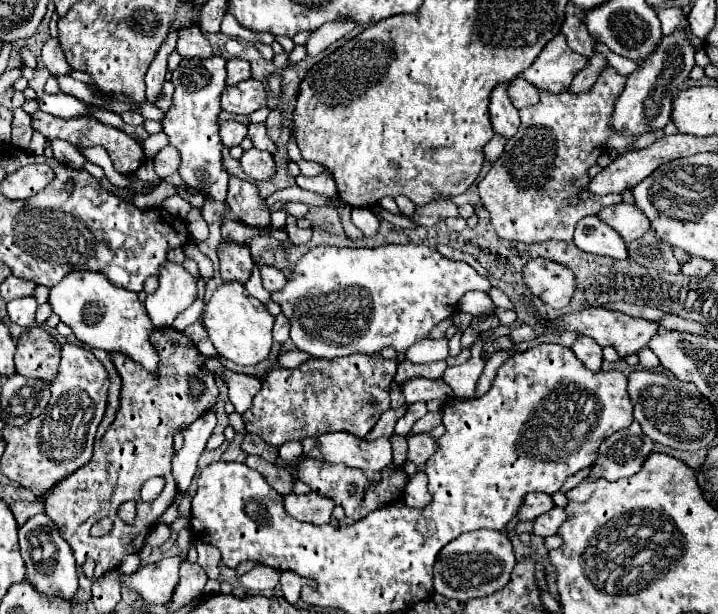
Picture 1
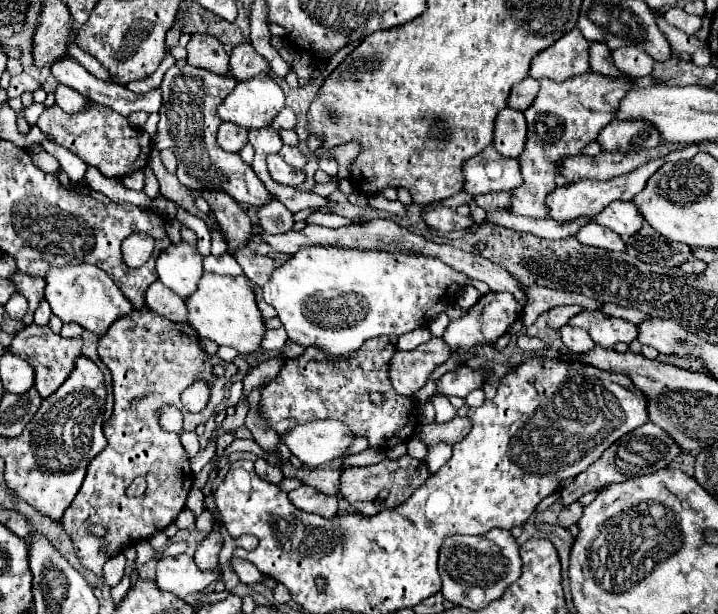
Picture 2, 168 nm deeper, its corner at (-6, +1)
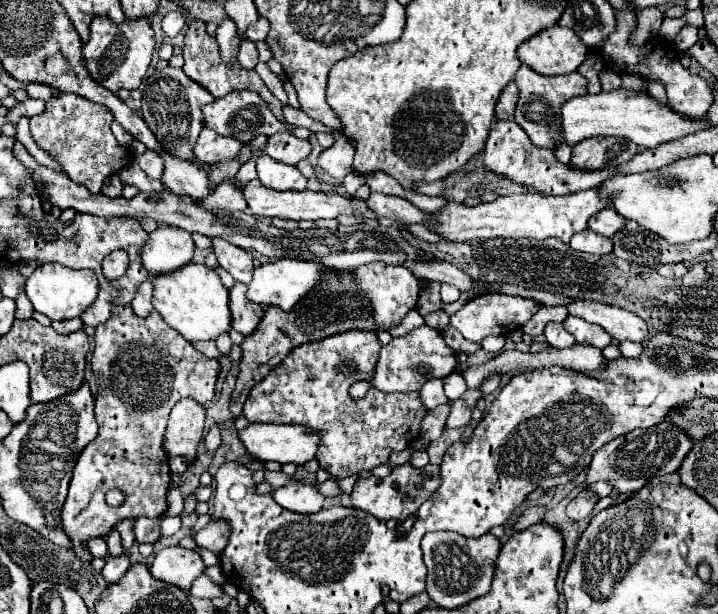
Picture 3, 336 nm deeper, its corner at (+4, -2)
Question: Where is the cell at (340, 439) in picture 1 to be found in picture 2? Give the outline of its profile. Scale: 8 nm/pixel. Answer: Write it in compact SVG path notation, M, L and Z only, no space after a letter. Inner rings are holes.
M318 420L292 428L284 442L306 468L316 468L330 460L346 458L354 438L346 424L338 420Z

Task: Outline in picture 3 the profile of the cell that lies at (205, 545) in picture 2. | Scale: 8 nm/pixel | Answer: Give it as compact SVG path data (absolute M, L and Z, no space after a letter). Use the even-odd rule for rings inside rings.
M210 519L210 523L194 535L194 541L196 545L206 547L220 555L228 543L228 535L230 535L228 523L224 523L222 519Z

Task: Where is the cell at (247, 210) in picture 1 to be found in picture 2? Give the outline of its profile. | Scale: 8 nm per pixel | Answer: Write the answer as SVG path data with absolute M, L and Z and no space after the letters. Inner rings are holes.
M276 198L270 200L270 204L262 204L262 208L254 208L256 216L258 216L258 226L264 232L270 234L280 234L280 232L288 232L294 226L292 214L286 210L286 206L282 202L278 202Z

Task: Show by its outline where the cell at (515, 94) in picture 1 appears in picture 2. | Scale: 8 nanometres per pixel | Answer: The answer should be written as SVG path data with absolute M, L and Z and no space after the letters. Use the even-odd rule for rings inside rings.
M526 76L522 82L518 82L512 88L510 98L508 98L508 106L518 108L518 110L526 110L534 102L534 98L538 96L538 88L540 88L540 82Z

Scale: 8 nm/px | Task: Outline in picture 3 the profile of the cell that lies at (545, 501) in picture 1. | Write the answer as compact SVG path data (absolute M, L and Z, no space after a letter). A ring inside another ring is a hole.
M664 421L658 423L656 427L644 429L644 431L632 431L624 437L618 437L610 443L606 443L592 459L590 467L586 469L588 477L586 483L596 483L596 481L608 481L618 493L634 493L648 485L652 479L674 473L680 469L680 463L692 449L694 441L688 439L684 431L678 431L676 425Z

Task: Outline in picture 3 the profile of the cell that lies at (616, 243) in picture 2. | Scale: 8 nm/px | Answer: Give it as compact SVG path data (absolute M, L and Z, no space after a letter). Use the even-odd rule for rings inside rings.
M590 229L580 231L572 237L570 247L576 251L584 251L584 253L594 253L594 255L608 255L612 253L612 239L602 237Z

